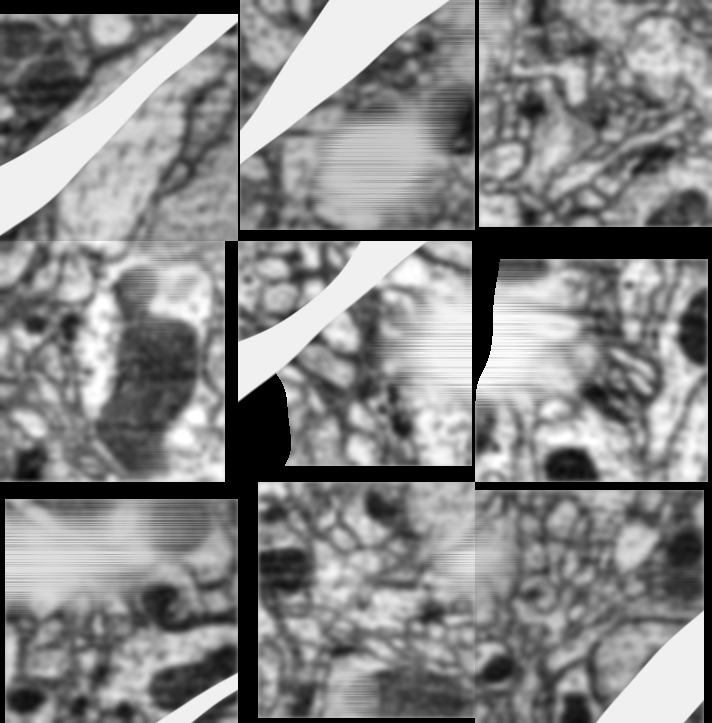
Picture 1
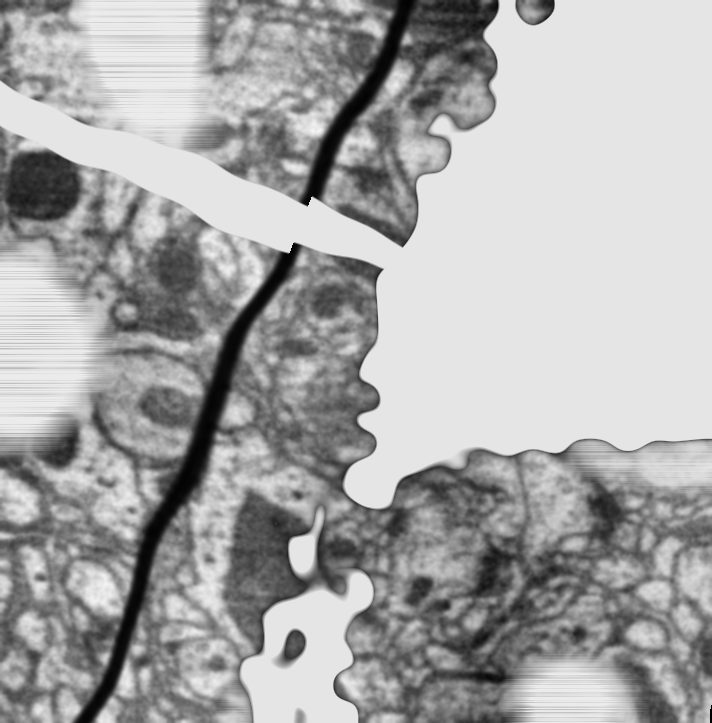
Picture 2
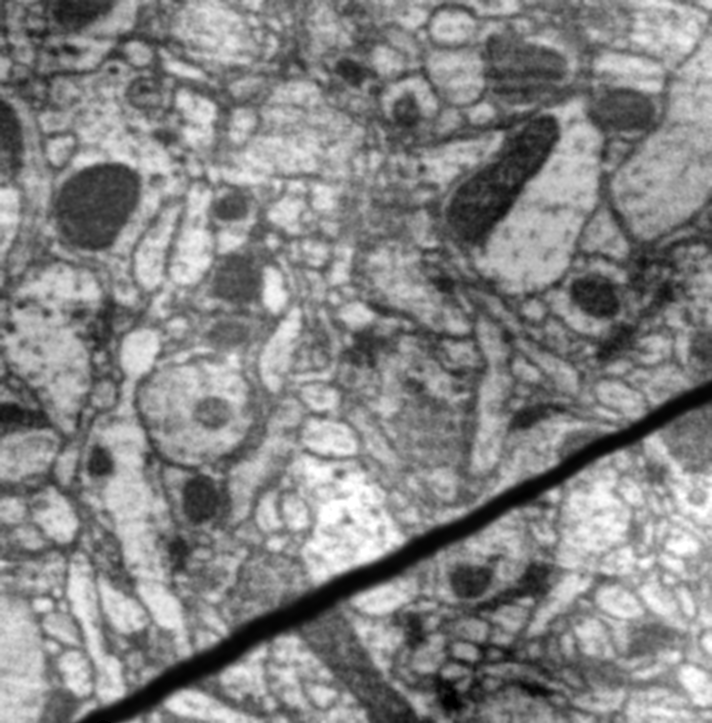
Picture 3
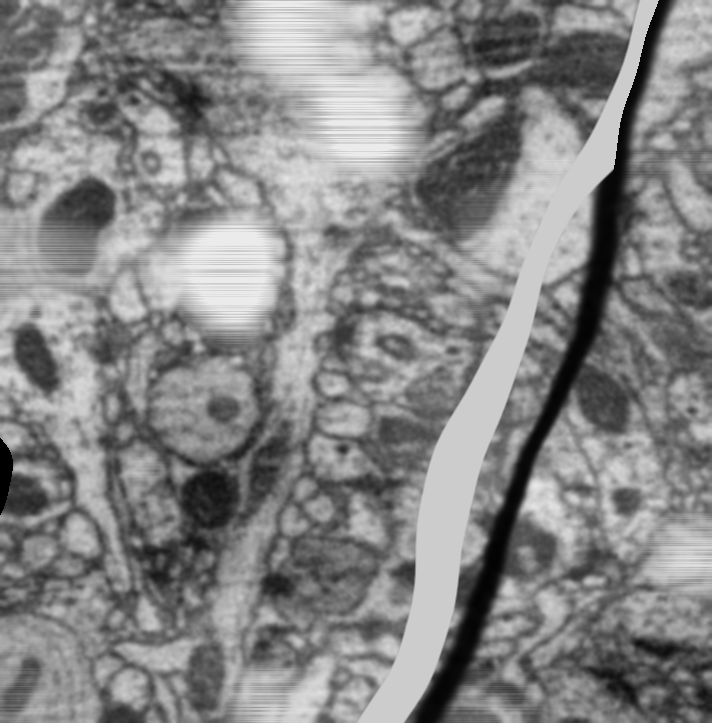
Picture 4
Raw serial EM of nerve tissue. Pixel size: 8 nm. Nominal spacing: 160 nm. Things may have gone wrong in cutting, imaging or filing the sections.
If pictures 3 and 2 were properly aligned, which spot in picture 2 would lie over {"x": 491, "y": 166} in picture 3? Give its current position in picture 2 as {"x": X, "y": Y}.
{"x": 411, "y": 95}

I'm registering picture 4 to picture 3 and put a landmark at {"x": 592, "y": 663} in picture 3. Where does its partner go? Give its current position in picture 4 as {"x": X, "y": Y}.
{"x": 655, "y": 637}

